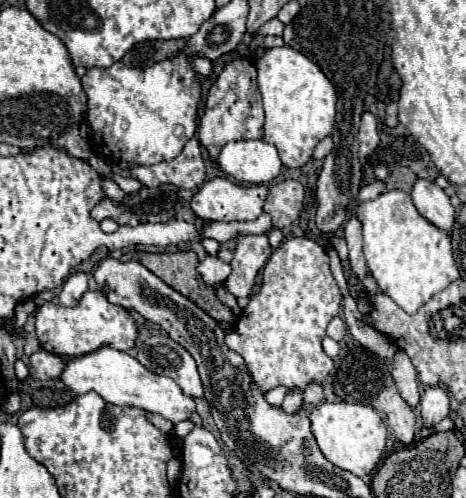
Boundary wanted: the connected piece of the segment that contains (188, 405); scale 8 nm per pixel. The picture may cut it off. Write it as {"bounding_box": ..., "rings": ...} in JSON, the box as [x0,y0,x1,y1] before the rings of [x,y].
{"bounding_box":[59,346,195,424],"rings":[[[103,346],[91,354],[67,360],[63,366],[63,372],[59,374],[59,380],[75,394],[85,394],[89,390],[95,390],[109,404],[143,408],[147,412],[161,414],[173,424],[187,420],[189,414],[195,410],[195,400],[185,396],[181,388],[175,384],[175,380],[149,372],[145,366],[137,362],[135,356],[109,348],[109,346]]]}

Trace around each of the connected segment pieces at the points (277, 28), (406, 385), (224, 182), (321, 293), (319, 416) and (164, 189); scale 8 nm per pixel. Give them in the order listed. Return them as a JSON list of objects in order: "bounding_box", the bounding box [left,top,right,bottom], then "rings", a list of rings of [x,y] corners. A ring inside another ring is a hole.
[{"bounding_box":[257,18,283,36],"rings":[[[273,18],[273,20],[265,22],[265,24],[259,28],[259,32],[257,32],[257,36],[267,36],[267,34],[281,36],[281,34],[283,34],[283,24],[281,24],[281,20]]]},{"bounding_box":[391,350,419,408],"rings":[[[397,350],[395,358],[393,358],[393,370],[391,370],[393,378],[395,378],[395,386],[401,394],[401,398],[415,408],[419,404],[419,392],[417,392],[417,370],[413,368],[409,356],[403,350]]]},{"bounding_box":[191,178,269,220],"rings":[[[213,178],[205,182],[191,200],[191,210],[207,220],[255,220],[263,212],[269,188],[241,186],[229,178]]]},{"bounding_box":[225,238,343,392],"rings":[[[289,238],[269,256],[263,268],[263,280],[259,292],[251,296],[247,308],[237,320],[235,330],[225,336],[225,344],[233,352],[243,356],[247,370],[261,392],[273,390],[277,386],[285,386],[289,392],[293,388],[305,390],[311,382],[321,384],[333,370],[333,360],[323,352],[321,342],[325,338],[327,324],[331,322],[333,316],[341,312],[341,302],[343,302],[343,294],[335,278],[331,276],[327,252],[315,240]]]},{"bounding_box":[309,402,387,478],"rings":[[[323,402],[311,410],[309,420],[317,446],[331,464],[349,470],[359,478],[365,478],[367,474],[373,472],[385,450],[387,428],[381,416],[371,406],[349,404],[349,402],[337,402],[337,404]]]},{"bounding_box":[91,184,181,226],"rings":[[[161,184],[159,188],[141,188],[137,194],[131,194],[129,204],[125,204],[121,208],[117,208],[109,198],[105,198],[91,210],[91,218],[95,218],[97,222],[101,222],[103,218],[113,218],[121,226],[123,224],[137,226],[139,222],[167,222],[167,220],[173,220],[179,210],[181,210],[181,190],[173,184]]]}]

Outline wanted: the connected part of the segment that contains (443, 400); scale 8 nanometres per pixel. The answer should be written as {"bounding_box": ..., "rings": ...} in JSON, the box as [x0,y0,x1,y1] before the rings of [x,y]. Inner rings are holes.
{"bounding_box":[421,386,449,424],"rings":[[[431,386],[421,396],[421,418],[425,424],[439,424],[449,416],[449,392],[443,386]]]}

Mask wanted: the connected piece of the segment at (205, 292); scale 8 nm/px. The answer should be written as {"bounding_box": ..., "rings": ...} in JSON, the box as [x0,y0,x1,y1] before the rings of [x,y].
{"bounding_box":[133,252,237,324],"rings":[[[133,252],[133,258],[139,260],[145,268],[149,268],[157,278],[161,278],[165,284],[169,284],[173,290],[177,290],[179,294],[187,296],[191,302],[195,302],[203,312],[207,312],[211,318],[215,318],[217,322],[223,324],[235,324],[237,316],[233,314],[233,310],[229,310],[223,302],[219,302],[215,290],[211,286],[207,286],[199,272],[197,272],[197,264],[199,258],[195,252],[173,252],[173,254],[145,254],[145,252]]]}

